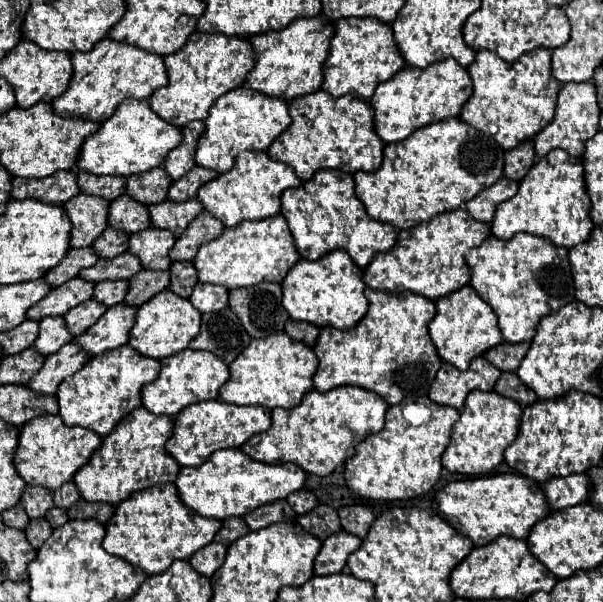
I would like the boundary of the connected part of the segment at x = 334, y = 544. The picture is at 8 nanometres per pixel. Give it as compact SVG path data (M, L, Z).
M337 532L335 536L329 536L317 558L315 558L315 574L325 576L325 574L337 574L345 568L347 558L351 552L355 552L361 544L361 538L349 532Z

